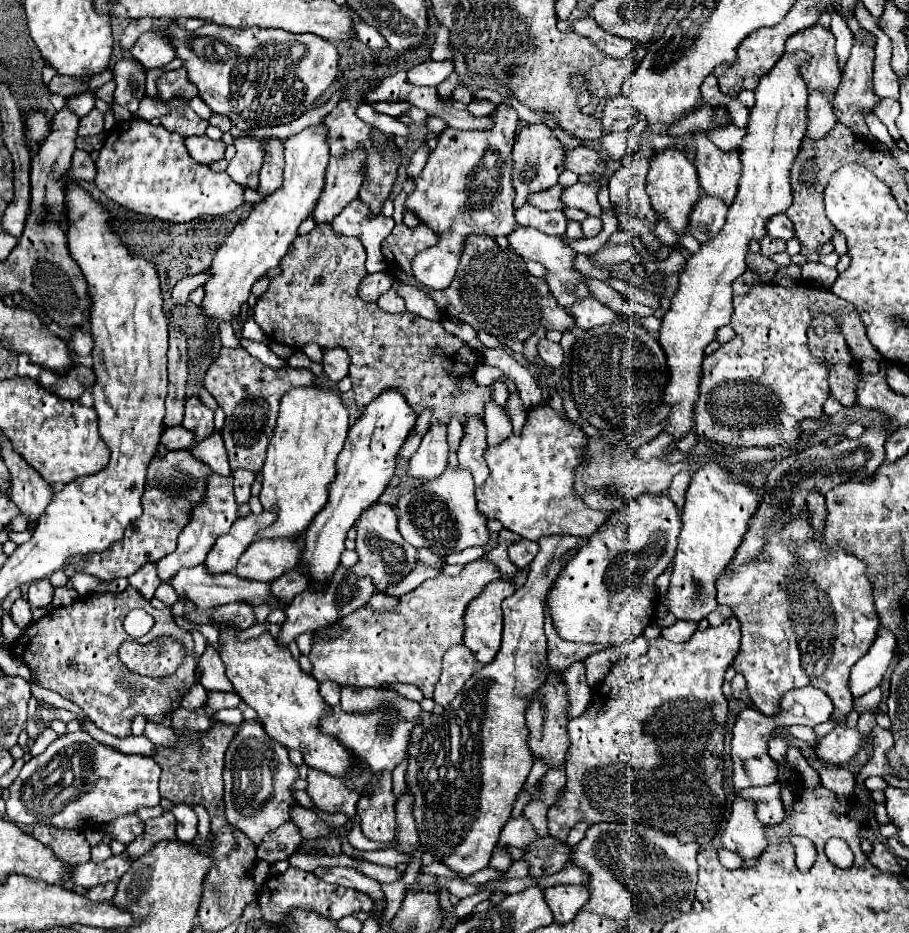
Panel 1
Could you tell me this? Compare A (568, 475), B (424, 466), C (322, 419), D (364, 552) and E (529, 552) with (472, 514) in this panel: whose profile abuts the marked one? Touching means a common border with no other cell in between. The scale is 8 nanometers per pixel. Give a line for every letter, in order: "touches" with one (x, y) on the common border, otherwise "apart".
A: touches (476, 505)
B: touches (437, 476)
C: apart
D: touches (400, 533)
E: apart

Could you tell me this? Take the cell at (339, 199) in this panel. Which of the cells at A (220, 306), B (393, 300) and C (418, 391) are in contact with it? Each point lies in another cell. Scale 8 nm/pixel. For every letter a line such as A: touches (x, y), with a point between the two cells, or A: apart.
A: touches (323, 185)
B: apart
C: touches (324, 222)

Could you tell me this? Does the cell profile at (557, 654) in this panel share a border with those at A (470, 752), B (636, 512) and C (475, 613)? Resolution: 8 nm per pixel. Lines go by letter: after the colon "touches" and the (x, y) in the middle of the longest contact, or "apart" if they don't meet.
A: touches (544, 633)
B: touches (569, 640)
C: apart

